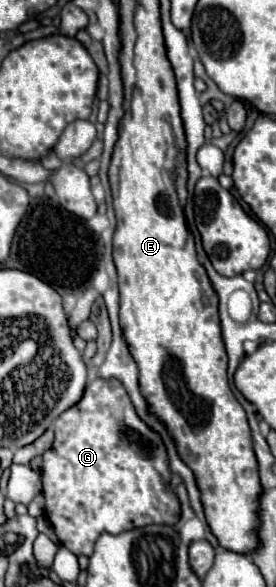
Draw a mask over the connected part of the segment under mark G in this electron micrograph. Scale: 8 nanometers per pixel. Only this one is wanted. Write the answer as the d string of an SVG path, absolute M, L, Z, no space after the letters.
M97 377L95 381L91 381L85 389L85 395L83 399L73 405L71 409L67 409L65 413L61 413L55 423L55 441L53 441L53 447L47 449L43 453L43 467L41 467L41 483L43 483L43 497L45 497L45 517L49 519L49 523L53 525L59 541L63 547L67 547L71 553L75 555L91 555L93 553L93 545L97 541L97 537L107 531L107 533L121 533L121 531L127 531L127 529L133 529L133 527L143 527L143 525L149 525L149 523L167 523L167 525L175 525L179 523L181 519L181 503L177 499L177 495L171 495L167 489L169 489L169 481L171 481L171 469L169 469L169 455L167 455L167 449L161 441L161 435L159 433L153 433L153 429L149 429L149 425L145 425L145 421L137 415L137 411L133 409L133 403L129 401L129 393L127 389L121 385L121 381L117 379L101 379Z

